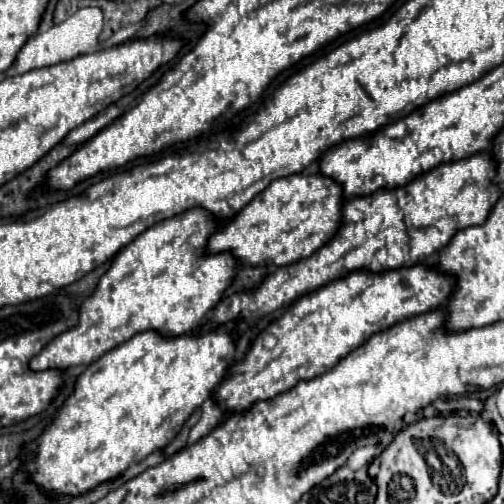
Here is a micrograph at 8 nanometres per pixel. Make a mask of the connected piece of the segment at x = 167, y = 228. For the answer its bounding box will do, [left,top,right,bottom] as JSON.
[30,208,236,372]

